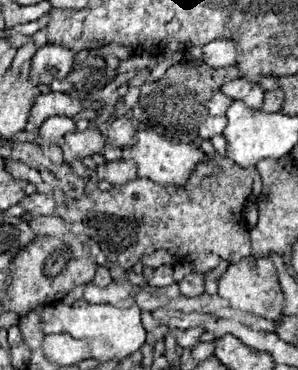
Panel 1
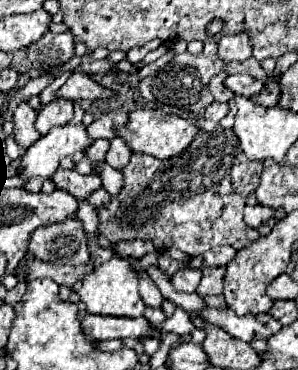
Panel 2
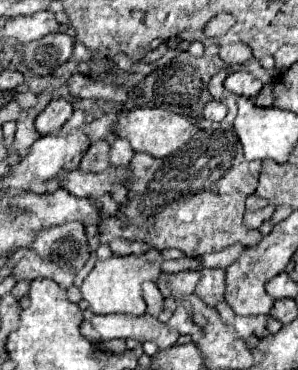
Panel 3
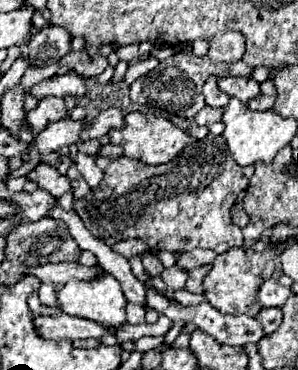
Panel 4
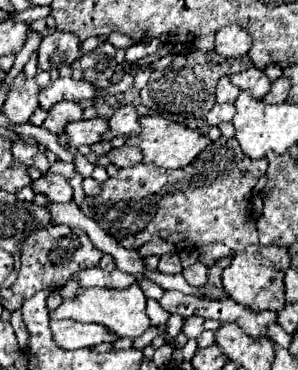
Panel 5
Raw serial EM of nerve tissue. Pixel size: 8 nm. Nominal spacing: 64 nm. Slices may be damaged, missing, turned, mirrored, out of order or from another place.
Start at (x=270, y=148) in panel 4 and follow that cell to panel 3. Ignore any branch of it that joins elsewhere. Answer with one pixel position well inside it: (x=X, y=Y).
(x=266, y=134)

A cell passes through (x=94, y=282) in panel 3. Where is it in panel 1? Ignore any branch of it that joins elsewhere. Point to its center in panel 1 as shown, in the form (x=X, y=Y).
(x=114, y=334)

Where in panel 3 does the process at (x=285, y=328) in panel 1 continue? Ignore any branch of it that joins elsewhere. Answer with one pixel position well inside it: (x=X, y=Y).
(x=285, y=310)

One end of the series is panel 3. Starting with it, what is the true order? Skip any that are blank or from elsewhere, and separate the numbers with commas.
3, 2, 4, 5, 1

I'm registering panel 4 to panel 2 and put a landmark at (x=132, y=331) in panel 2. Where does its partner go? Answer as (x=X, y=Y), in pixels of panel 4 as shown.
(x=116, y=331)

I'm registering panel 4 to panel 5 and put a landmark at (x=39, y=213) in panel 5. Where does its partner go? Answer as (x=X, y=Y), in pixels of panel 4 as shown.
(x=22, y=205)

